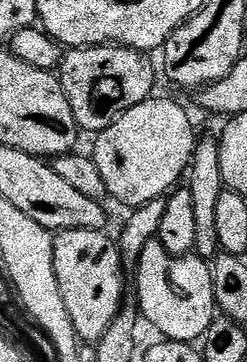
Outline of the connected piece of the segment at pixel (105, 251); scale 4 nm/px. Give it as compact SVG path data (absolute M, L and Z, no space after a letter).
M61 230L52 240L54 276L58 276L58 292L62 292L62 304L66 304L70 320L74 320L74 332L80 337L81 343L98 343L126 302L124 297L126 271L120 259L120 247L113 239L111 242L106 235L104 230Z

